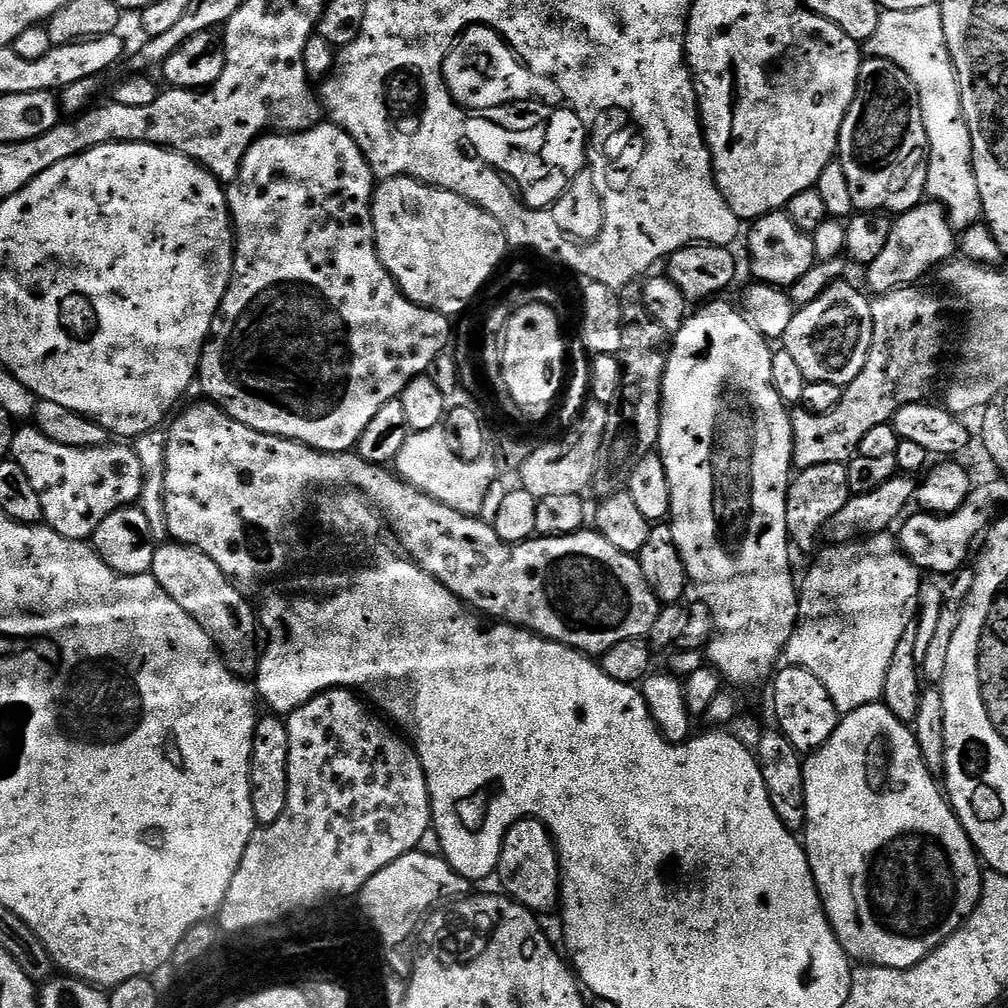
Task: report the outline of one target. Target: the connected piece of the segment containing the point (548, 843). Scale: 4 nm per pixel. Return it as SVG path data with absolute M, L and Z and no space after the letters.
M525 818L508 828L508 833L500 841L500 859L496 861L495 875L500 876L500 884L504 887L501 889L523 908L537 914L557 911L560 902L560 855L556 853L556 842L548 833L548 827L541 820Z

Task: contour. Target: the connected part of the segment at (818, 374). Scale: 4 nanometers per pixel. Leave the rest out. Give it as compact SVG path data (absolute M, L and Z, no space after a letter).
M834 283L814 302L797 307L786 330L783 351L795 358L808 380L846 386L854 382L854 378L862 374L862 366L866 366L872 341L872 305L863 291L860 293L848 283Z

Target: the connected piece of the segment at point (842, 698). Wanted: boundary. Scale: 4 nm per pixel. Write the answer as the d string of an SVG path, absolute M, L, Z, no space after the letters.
M881 534L855 544L828 546L813 562L804 580L802 576L802 587L798 592L800 619L786 649L787 663L794 668L810 670L810 674L826 686L826 694L830 694L834 706L842 714L883 701L886 670L890 670L902 634L913 627L920 607L921 583L921 569L902 551L895 535Z

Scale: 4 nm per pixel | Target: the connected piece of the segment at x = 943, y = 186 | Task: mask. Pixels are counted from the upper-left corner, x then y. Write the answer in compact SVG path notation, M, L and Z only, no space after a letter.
M934 2L918 10L881 11L878 30L863 41L862 52L865 57L889 60L906 70L918 90L928 139L928 177L924 187L927 197L948 210L948 218L958 232L979 223L983 208L972 161L972 135L962 110L960 83L946 46L939 3Z

